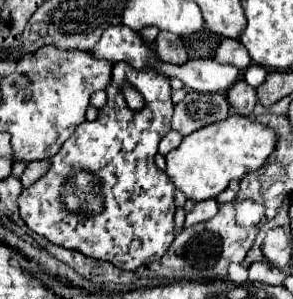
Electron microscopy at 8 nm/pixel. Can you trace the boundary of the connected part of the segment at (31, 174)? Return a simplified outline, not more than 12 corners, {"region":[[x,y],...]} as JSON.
{"region":[[31,161],[21,175],[23,187],[51,169],[51,161]]}

